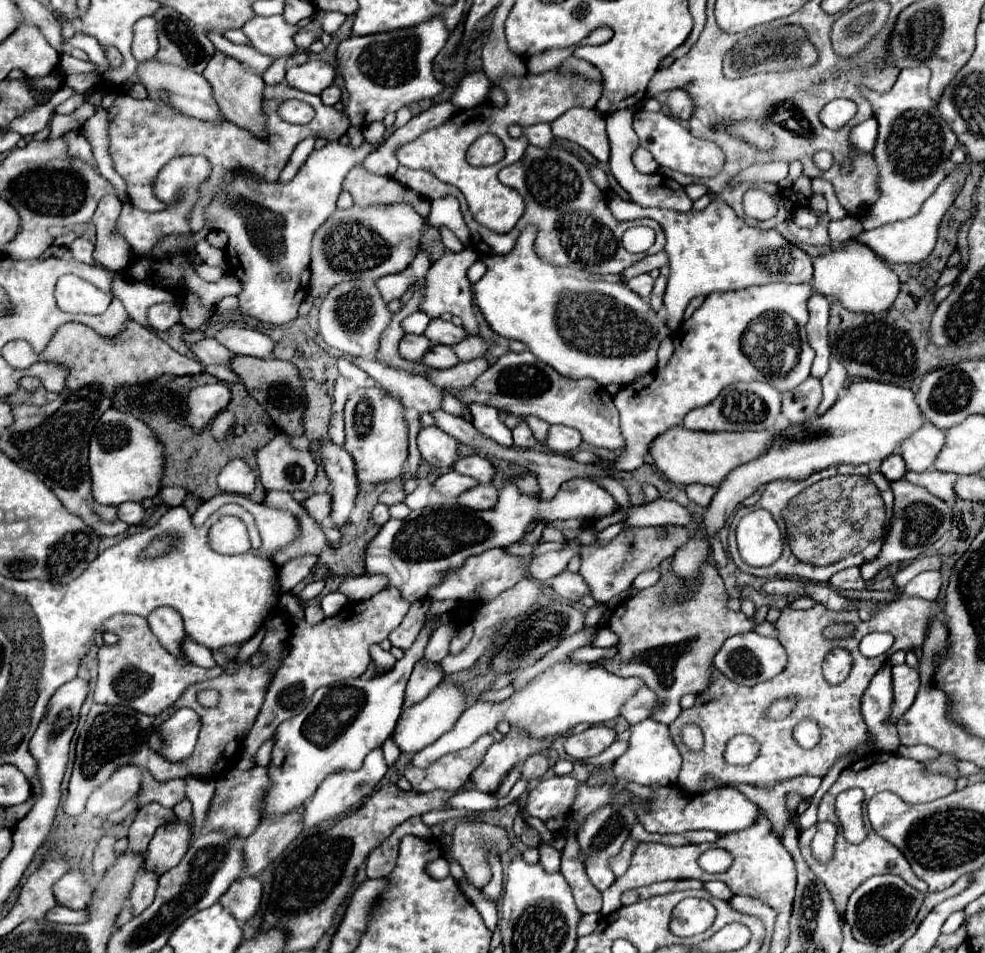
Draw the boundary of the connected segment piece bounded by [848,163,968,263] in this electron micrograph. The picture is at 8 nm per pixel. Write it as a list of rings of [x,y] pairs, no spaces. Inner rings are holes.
[[[966,163],[956,165],[948,173],[948,177],[938,185],[938,189],[924,201],[918,215],[914,215],[910,219],[904,219],[904,221],[882,225],[882,227],[874,229],[874,231],[862,231],[856,239],[850,239],[848,243],[866,245],[866,247],[870,247],[874,251],[874,255],[882,257],[882,261],[888,261],[888,263],[920,263],[920,261],[924,261],[930,255],[930,251],[934,249],[934,245],[936,245],[936,231],[938,231],[940,219],[946,213],[946,209],[954,203],[958,191],[964,185],[966,175],[968,175],[968,165]]]

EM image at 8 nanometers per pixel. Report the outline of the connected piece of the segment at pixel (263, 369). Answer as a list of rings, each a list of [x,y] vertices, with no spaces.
[[[242,357],[234,359],[230,363],[232,371],[242,377],[242,383],[246,385],[248,393],[268,411],[274,425],[282,429],[288,435],[302,437],[302,411],[306,409],[306,395],[302,395],[302,379],[298,379],[298,369],[294,369],[294,363],[280,361],[280,359],[258,359],[258,357]]]

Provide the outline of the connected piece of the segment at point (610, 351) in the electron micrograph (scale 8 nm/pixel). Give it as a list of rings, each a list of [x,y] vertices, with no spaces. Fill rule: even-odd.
[[[526,225],[526,227],[520,231],[520,235],[518,235],[516,247],[514,247],[508,255],[486,255],[486,257],[482,257],[482,261],[484,261],[484,265],[486,265],[488,269],[486,269],[486,275],[484,275],[480,281],[474,283],[474,299],[476,299],[476,305],[482,309],[484,317],[488,319],[490,327],[492,327],[498,335],[502,335],[502,337],[524,341],[524,343],[530,347],[530,351],[532,351],[534,355],[538,355],[540,361],[548,363],[548,365],[554,367],[558,373],[562,373],[562,375],[566,375],[566,377],[570,377],[570,379],[590,377],[590,379],[594,379],[594,381],[598,381],[598,383],[602,383],[602,385],[608,385],[608,383],[628,385],[628,383],[632,383],[632,381],[636,379],[636,375],[644,375],[644,373],[652,371],[652,369],[656,367],[656,363],[658,363],[658,359],[656,359],[658,345],[662,343],[664,337],[670,335],[670,329],[668,329],[668,325],[666,325],[664,321],[660,321],[660,319],[656,317],[656,313],[652,311],[652,307],[648,305],[648,301],[642,299],[640,295],[636,295],[634,291],[630,291],[624,283],[580,281],[580,279],[576,279],[576,277],[572,277],[572,275],[562,275],[562,273],[558,275],[558,271],[554,269],[554,265],[542,261],[542,259],[534,253],[534,241],[536,241],[536,237],[538,237],[538,227]]]

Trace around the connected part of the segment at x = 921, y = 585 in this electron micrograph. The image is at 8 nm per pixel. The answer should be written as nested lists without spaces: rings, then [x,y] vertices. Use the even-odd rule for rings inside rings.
[[[924,571],[918,577],[914,577],[914,581],[910,581],[904,589],[904,595],[910,597],[922,597],[928,601],[934,601],[940,593],[942,587],[942,577],[940,571]]]

